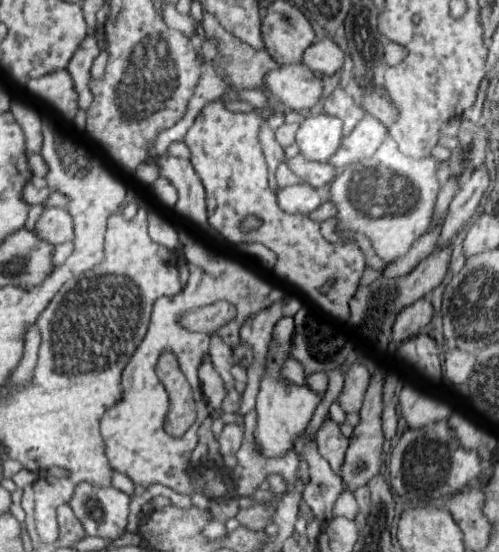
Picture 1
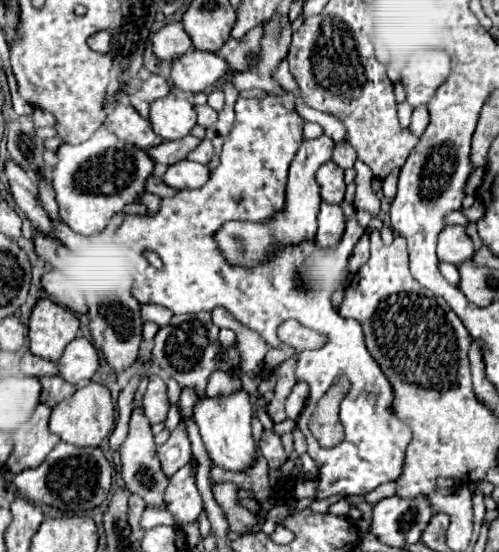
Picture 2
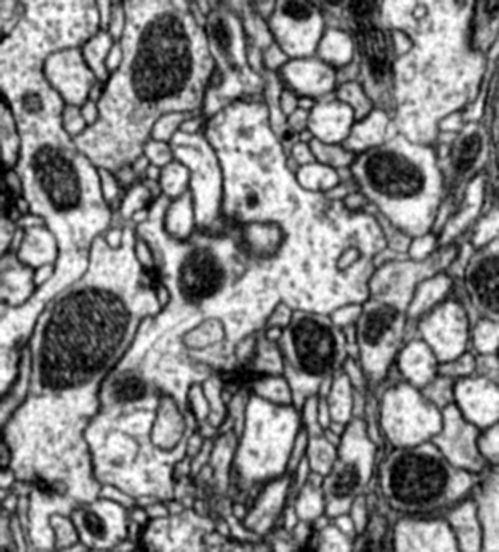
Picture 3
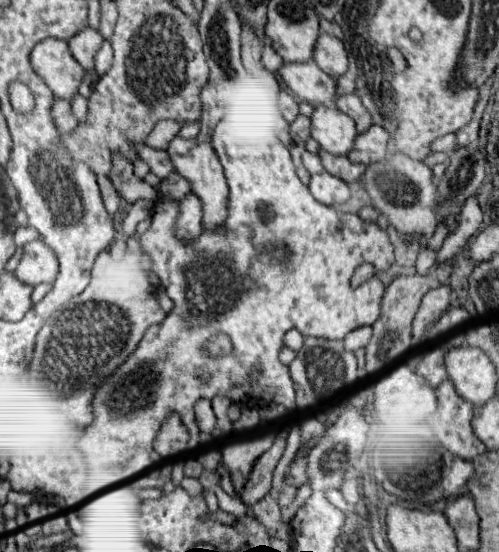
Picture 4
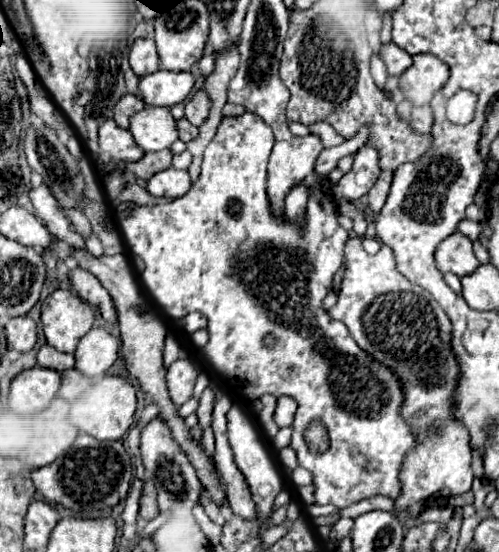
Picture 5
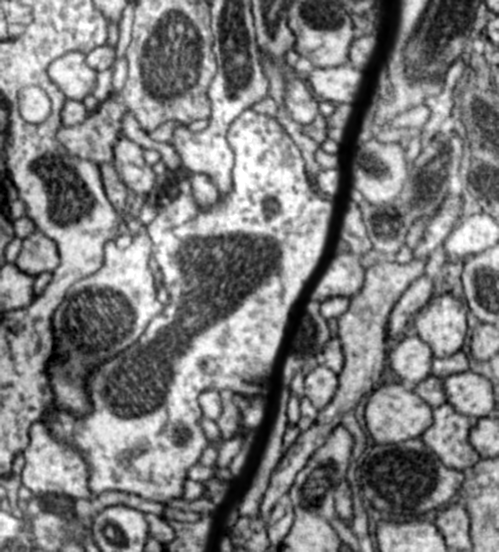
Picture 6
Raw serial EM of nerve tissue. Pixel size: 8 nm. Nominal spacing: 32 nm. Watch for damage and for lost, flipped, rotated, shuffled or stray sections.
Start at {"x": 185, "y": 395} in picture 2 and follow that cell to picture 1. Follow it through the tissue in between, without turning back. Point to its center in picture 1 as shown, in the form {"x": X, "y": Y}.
{"x": 317, "y": 381}

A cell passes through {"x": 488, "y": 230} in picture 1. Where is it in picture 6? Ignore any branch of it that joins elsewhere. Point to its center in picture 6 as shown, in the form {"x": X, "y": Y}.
{"x": 478, "y": 232}

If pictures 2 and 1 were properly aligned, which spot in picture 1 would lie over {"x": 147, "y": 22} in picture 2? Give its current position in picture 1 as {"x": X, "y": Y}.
{"x": 351, "y": 35}

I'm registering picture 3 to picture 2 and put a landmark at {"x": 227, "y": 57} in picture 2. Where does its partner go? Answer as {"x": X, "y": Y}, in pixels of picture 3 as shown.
{"x": 276, "y": 61}

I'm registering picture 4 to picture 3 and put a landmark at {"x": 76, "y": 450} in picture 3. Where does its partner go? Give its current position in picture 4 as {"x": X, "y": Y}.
{"x": 74, "y": 460}

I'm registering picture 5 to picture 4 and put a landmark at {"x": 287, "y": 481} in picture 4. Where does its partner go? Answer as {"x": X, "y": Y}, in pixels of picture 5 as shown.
{"x": 215, "y": 501}

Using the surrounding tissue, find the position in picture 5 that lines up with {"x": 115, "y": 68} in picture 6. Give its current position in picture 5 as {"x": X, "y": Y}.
{"x": 383, "y": 71}

